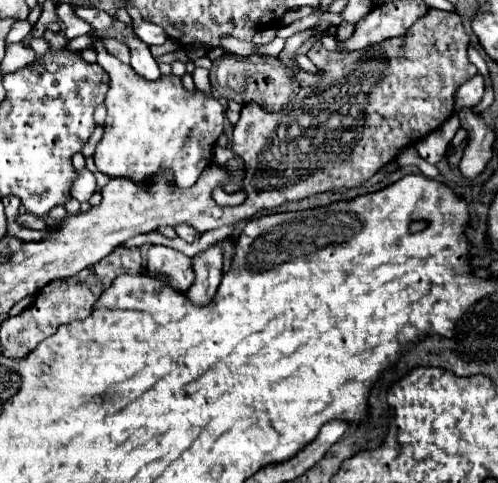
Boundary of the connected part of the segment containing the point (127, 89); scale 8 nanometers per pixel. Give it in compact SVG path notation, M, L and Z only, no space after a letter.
M100 43L94 51L98 53L98 63L110 73L110 93L104 101L108 107L104 137L94 153L96 169L108 177L130 179L144 189L162 171L174 173L172 189L194 185L200 173L212 163L212 149L222 133L226 115L224 107L212 95L200 91L188 93L176 75L162 75L156 81L148 81L130 65L106 53Z

